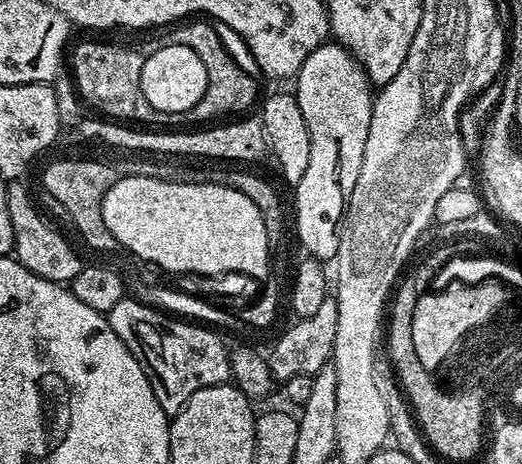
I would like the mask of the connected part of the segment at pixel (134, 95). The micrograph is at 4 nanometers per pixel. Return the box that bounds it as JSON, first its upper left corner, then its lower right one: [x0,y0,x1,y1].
[69,43,157,125]

